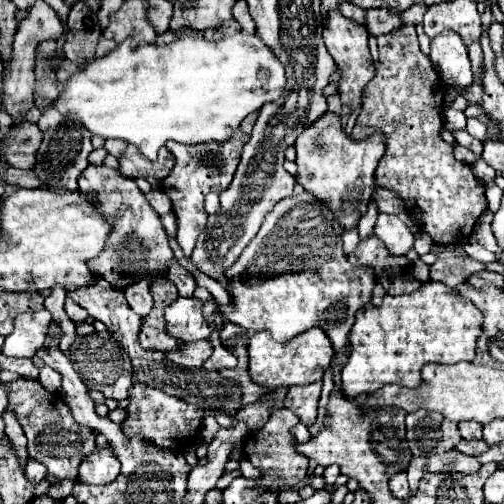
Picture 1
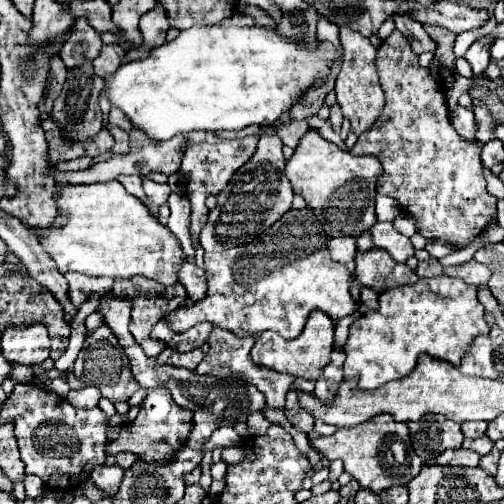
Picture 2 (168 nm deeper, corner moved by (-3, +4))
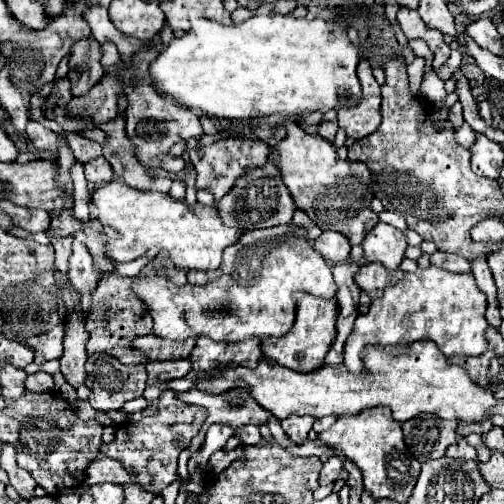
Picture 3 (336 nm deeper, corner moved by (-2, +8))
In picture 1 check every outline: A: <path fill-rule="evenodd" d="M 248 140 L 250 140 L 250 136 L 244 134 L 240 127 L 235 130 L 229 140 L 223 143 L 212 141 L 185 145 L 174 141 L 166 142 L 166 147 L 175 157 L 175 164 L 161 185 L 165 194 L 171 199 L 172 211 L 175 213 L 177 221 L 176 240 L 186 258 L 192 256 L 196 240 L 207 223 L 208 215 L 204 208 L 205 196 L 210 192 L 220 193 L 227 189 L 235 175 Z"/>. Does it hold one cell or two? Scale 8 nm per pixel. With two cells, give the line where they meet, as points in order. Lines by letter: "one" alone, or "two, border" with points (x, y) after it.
A: one

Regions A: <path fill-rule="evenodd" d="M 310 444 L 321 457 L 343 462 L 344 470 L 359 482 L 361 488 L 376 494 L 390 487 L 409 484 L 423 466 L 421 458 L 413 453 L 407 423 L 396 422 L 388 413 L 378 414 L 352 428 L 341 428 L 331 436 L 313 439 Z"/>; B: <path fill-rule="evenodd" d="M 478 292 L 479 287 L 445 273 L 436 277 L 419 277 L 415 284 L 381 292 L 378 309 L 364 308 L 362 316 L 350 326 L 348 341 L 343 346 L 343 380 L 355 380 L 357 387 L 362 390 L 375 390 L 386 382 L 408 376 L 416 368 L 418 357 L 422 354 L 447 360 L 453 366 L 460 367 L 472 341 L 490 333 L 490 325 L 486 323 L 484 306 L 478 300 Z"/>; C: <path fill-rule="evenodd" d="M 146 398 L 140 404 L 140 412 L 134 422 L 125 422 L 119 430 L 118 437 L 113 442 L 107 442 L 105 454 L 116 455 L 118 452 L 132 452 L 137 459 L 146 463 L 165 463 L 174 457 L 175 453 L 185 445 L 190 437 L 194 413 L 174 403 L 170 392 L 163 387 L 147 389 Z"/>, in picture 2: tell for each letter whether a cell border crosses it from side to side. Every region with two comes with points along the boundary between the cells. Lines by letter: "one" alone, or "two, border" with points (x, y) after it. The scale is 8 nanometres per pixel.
A: one
B: one
C: one

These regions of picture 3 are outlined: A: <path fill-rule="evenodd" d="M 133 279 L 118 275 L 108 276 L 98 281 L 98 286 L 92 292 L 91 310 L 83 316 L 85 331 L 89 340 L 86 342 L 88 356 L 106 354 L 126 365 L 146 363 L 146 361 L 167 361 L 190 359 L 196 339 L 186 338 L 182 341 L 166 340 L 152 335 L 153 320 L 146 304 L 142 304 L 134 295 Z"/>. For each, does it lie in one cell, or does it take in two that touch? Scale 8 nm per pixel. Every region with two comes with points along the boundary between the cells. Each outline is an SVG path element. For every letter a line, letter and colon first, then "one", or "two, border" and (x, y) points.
A: two, border (151, 335), (140, 335), (130, 343), (144, 355), (146, 360)

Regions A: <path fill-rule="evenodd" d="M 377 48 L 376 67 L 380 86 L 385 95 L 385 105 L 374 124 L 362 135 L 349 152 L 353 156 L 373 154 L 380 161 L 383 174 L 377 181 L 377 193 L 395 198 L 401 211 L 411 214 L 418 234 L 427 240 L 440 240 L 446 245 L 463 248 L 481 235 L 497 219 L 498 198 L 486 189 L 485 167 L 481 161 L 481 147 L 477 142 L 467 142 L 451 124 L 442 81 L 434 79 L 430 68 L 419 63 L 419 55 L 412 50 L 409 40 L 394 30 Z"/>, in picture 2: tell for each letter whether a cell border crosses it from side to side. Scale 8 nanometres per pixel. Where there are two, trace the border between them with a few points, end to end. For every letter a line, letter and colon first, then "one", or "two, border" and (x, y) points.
A: one

